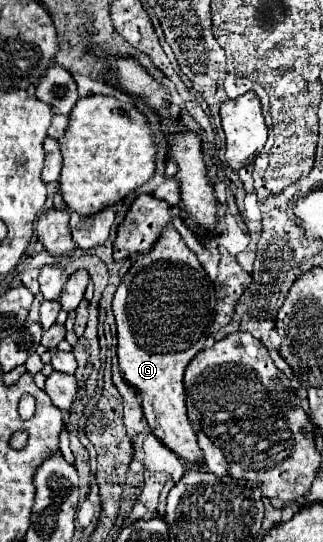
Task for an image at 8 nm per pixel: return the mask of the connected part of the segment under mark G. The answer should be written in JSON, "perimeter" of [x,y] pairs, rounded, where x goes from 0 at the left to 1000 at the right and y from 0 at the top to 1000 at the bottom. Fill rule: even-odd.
{"perimeter":[[[517,417],[517,421],[498,428],[498,435],[492,435],[486,446],[474,450],[467,465],[424,469],[424,472],[418,472],[406,494],[399,494],[393,506],[381,509],[381,517],[375,517],[375,524],[368,524],[368,531],[362,531],[362,539],[356,539],[356,550],[350,550],[350,579],[356,579],[356,594],[362,594],[362,627],[368,627],[368,631],[362,631],[362,661],[368,661],[375,690],[381,690],[381,697],[387,697],[387,701],[424,720],[424,727],[443,734],[443,760],[449,760],[449,771],[455,771],[455,779],[461,779],[474,801],[498,812],[505,823],[517,823],[517,827],[523,827],[523,830],[529,830],[529,834],[536,834],[536,838],[542,838],[573,860],[585,860],[585,863],[598,863],[598,860],[616,863],[616,860],[622,860],[622,852],[628,852],[628,834],[622,834],[622,827],[610,823],[610,801],[604,801],[604,793],[598,793],[598,786],[591,786],[591,779],[585,779],[585,771],[579,771],[579,753],[573,753],[573,716],[567,716],[567,686],[573,686],[579,672],[598,664],[598,657],[604,657],[616,646],[635,642],[635,627],[641,627],[641,620],[653,616],[653,601],[659,601],[659,587],[666,587],[666,561],[672,561],[672,550],[666,550],[659,520],[647,517],[647,509],[641,509],[641,502],[622,494],[610,472],[585,461],[585,454],[567,446],[560,432],[554,432],[536,417]],[[529,561],[560,561],[560,565],[542,572],[536,587],[511,590],[517,583],[486,583],[486,579],[505,576],[505,568],[517,568],[517,565],[529,565]]]}

